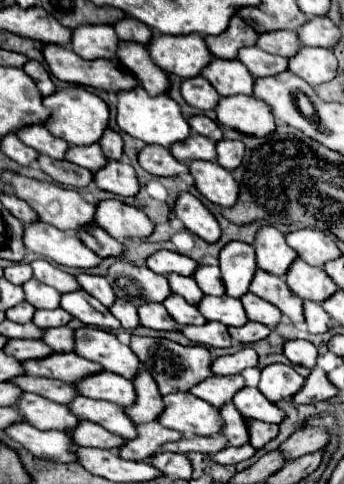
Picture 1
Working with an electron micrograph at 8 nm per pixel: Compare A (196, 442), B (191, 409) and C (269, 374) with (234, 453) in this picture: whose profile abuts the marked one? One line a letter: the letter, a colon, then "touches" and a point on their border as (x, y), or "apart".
A: touches (219, 449)
B: apart
C: apart

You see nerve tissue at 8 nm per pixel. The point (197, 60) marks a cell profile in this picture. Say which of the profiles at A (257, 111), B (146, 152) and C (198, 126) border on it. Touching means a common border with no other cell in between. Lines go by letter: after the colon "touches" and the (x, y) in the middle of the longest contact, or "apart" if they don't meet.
A: apart
B: apart
C: apart

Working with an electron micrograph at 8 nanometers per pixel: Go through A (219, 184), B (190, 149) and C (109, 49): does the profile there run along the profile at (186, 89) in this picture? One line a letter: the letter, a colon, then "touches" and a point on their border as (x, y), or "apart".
A: apart
B: apart
C: apart

